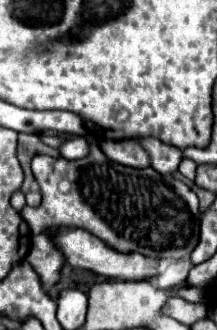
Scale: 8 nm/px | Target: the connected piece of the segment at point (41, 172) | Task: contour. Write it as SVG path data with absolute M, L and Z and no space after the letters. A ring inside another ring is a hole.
M96 144L86 158L70 162L34 156L32 172L42 190L42 204L20 212L32 234L40 234L48 226L84 228L120 252L136 250L154 258L188 258L196 248L200 214L194 214L192 206L198 206L198 196L182 180L174 178L170 184L154 168L128 168L110 162ZM62 180L70 182L64 192L60 190Z

